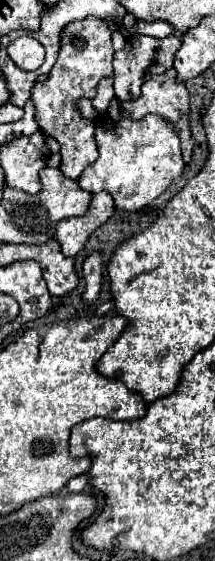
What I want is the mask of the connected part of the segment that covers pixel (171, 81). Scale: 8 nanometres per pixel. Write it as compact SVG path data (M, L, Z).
M171 68L161 76L153 76L151 80L147 80L141 88L141 96L129 102L121 102L121 100L113 100L109 106L109 118L113 120L123 120L123 118L131 118L131 120L141 120L147 114L159 114L169 118L175 126L177 126L177 134L181 138L181 148L183 148L183 160L189 162L191 160L191 152L193 152L193 136L189 130L189 92L185 88L183 82L177 82L177 72Z

